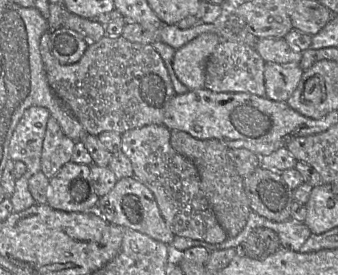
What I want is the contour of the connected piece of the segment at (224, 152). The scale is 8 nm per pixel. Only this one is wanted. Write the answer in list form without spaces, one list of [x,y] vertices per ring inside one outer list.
[[[171,131],[170,144],[176,152],[190,160],[197,168],[201,189],[218,223],[229,238],[236,237],[245,227],[251,212],[243,180],[230,157],[230,148],[217,139],[198,139],[184,131]]]

